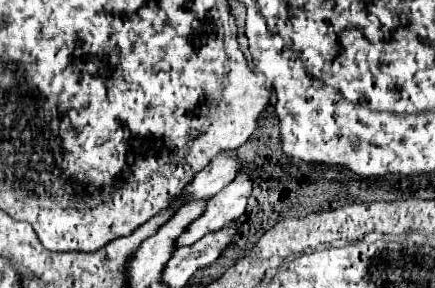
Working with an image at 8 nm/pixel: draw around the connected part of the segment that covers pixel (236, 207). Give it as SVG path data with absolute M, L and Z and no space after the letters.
M239 173L233 183L229 183L223 191L213 195L207 203L207 211L177 239L177 247L191 245L203 235L225 227L231 219L237 219L247 209L247 199L251 195L251 177L247 173Z

